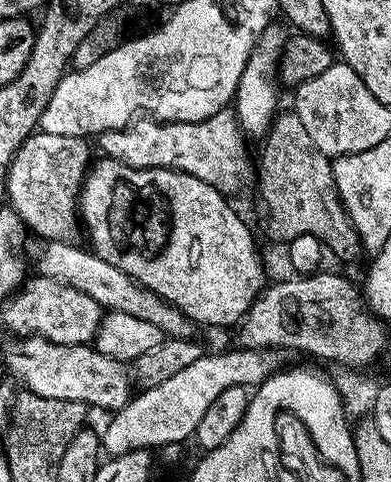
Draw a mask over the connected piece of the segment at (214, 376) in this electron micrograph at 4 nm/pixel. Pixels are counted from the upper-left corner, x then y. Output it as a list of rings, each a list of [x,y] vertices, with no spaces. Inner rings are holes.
[[[239,347],[237,351],[222,352],[219,356],[204,354],[199,360],[192,362],[192,366],[180,370],[180,374],[172,374],[172,378],[160,382],[160,386],[143,388],[137,394],[131,395],[124,407],[117,409],[111,415],[114,417],[107,422],[106,429],[101,429],[100,439],[105,455],[107,457],[119,456],[141,448],[161,450],[168,444],[182,444],[186,442],[186,439],[190,440],[195,435],[197,426],[203,420],[205,412],[208,411],[208,406],[212,406],[212,402],[216,402],[216,398],[220,398],[220,394],[224,394],[224,390],[228,390],[228,386],[240,386],[241,384],[257,386],[266,381],[269,376],[273,376],[287,363],[287,353],[280,348]]]

